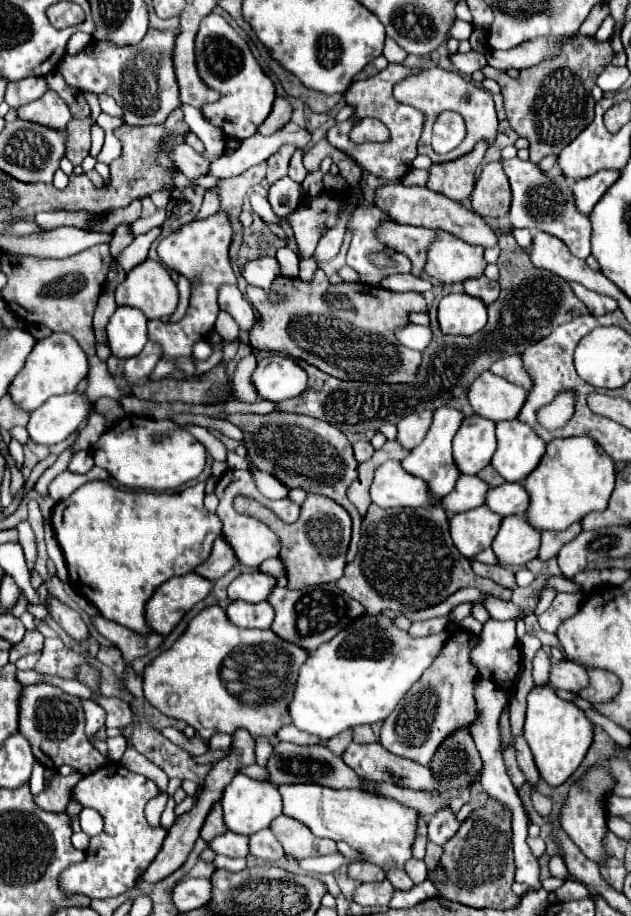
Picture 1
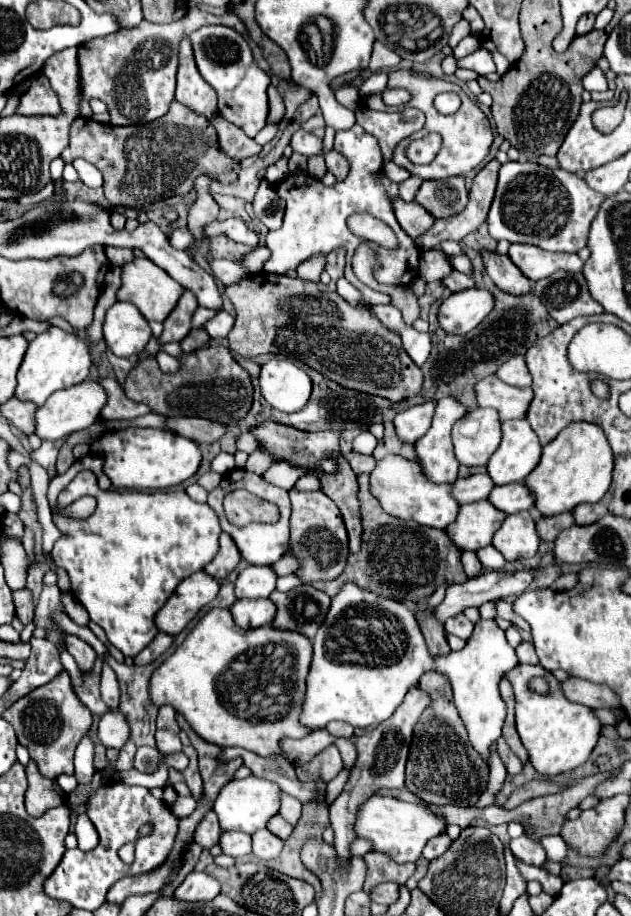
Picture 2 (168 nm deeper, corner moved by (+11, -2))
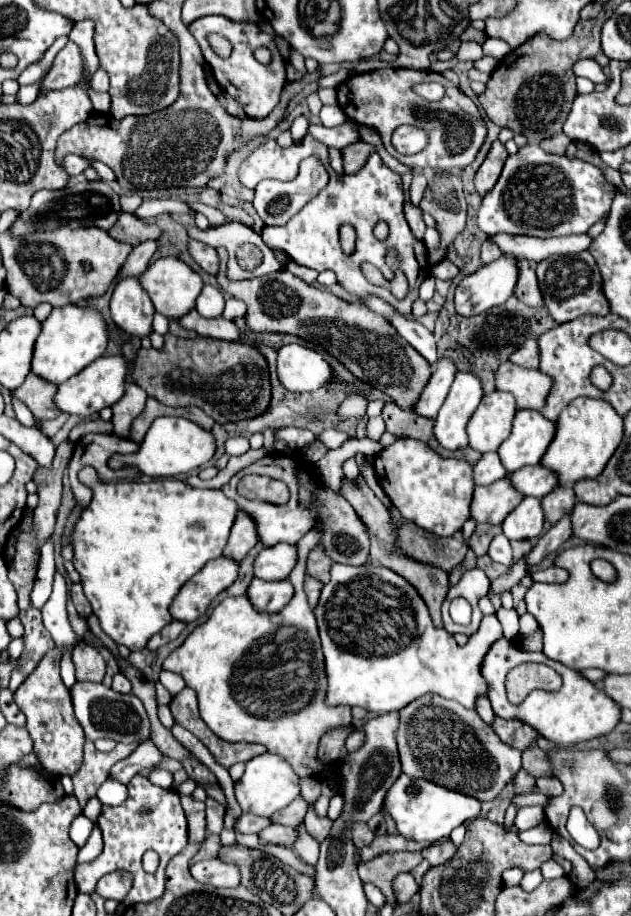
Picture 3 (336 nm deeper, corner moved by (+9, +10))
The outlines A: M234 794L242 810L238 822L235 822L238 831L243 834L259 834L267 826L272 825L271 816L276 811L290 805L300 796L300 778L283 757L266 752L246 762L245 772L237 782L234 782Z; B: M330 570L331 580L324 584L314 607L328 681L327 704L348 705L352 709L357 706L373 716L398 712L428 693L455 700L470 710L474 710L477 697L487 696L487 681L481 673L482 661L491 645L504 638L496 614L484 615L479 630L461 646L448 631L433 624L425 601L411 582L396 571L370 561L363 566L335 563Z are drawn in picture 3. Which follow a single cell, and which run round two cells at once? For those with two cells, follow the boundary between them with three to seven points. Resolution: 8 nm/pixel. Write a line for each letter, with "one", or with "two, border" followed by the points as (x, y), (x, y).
A: two, border (242, 812), (250, 812), (270, 818)
B: one

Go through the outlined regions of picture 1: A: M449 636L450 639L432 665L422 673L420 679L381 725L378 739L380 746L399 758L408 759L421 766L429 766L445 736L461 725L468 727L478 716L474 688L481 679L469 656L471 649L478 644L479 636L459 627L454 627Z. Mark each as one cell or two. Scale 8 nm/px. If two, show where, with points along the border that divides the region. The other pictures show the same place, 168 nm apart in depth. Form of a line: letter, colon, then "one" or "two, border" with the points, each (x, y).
A: one

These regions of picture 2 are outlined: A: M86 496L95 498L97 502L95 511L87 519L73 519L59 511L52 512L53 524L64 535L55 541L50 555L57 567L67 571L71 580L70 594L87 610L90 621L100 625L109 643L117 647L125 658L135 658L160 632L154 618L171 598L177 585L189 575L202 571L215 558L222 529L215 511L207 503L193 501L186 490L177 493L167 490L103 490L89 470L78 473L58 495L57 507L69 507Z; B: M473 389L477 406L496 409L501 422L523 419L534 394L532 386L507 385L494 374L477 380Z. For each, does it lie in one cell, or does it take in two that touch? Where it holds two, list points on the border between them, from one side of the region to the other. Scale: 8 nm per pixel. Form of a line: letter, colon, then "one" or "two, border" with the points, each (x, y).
A: one
B: one

